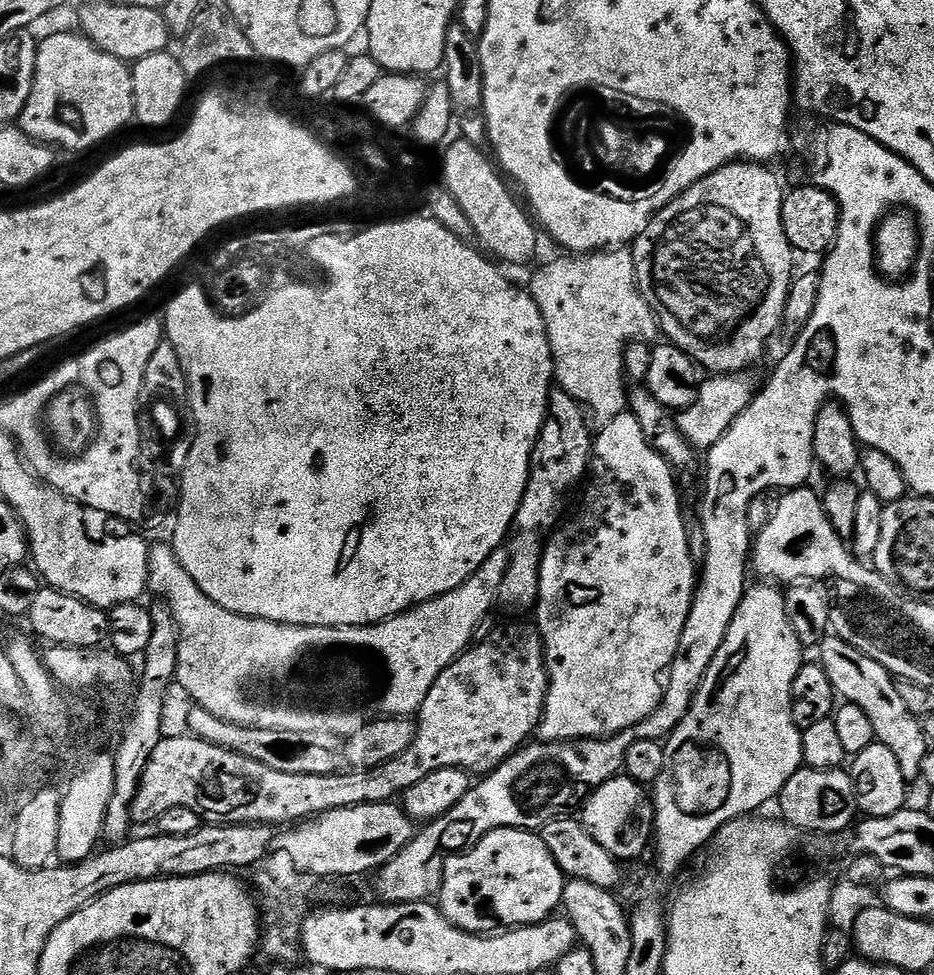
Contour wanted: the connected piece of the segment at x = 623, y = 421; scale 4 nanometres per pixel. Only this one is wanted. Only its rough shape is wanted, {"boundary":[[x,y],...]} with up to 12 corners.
{"boundary":[[629,410],[547,537],[544,742],[658,710],[698,566]]}

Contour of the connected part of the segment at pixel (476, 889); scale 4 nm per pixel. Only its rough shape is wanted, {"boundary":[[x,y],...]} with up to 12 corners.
{"boundary":[[499,828],[444,863],[455,928],[540,924],[564,871],[535,831]]}

